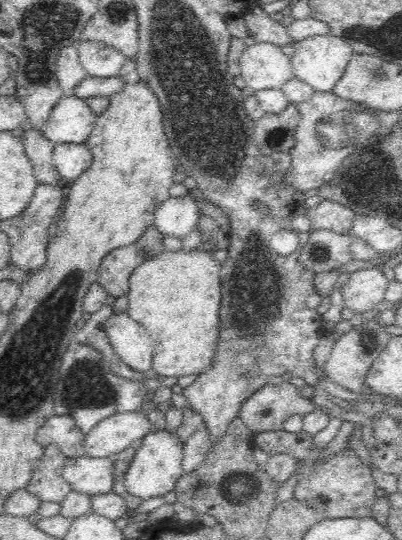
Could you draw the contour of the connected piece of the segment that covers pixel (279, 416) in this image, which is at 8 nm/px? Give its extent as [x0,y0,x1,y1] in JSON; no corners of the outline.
[238,378,317,432]

